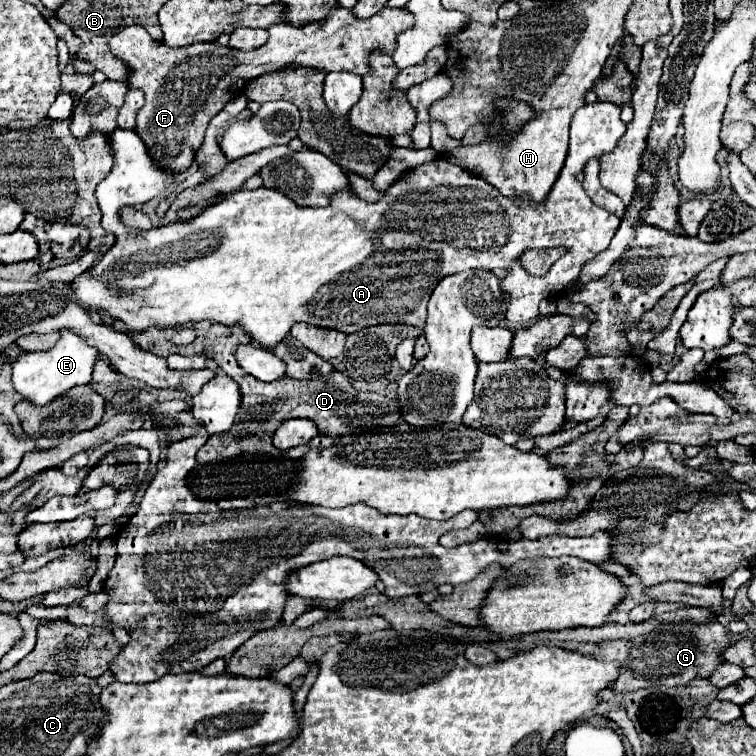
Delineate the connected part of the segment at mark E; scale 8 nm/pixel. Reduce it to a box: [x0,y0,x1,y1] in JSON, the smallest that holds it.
[12,330,98,406]

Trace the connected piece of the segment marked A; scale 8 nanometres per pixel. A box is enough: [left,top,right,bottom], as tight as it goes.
[72,101,626,346]

